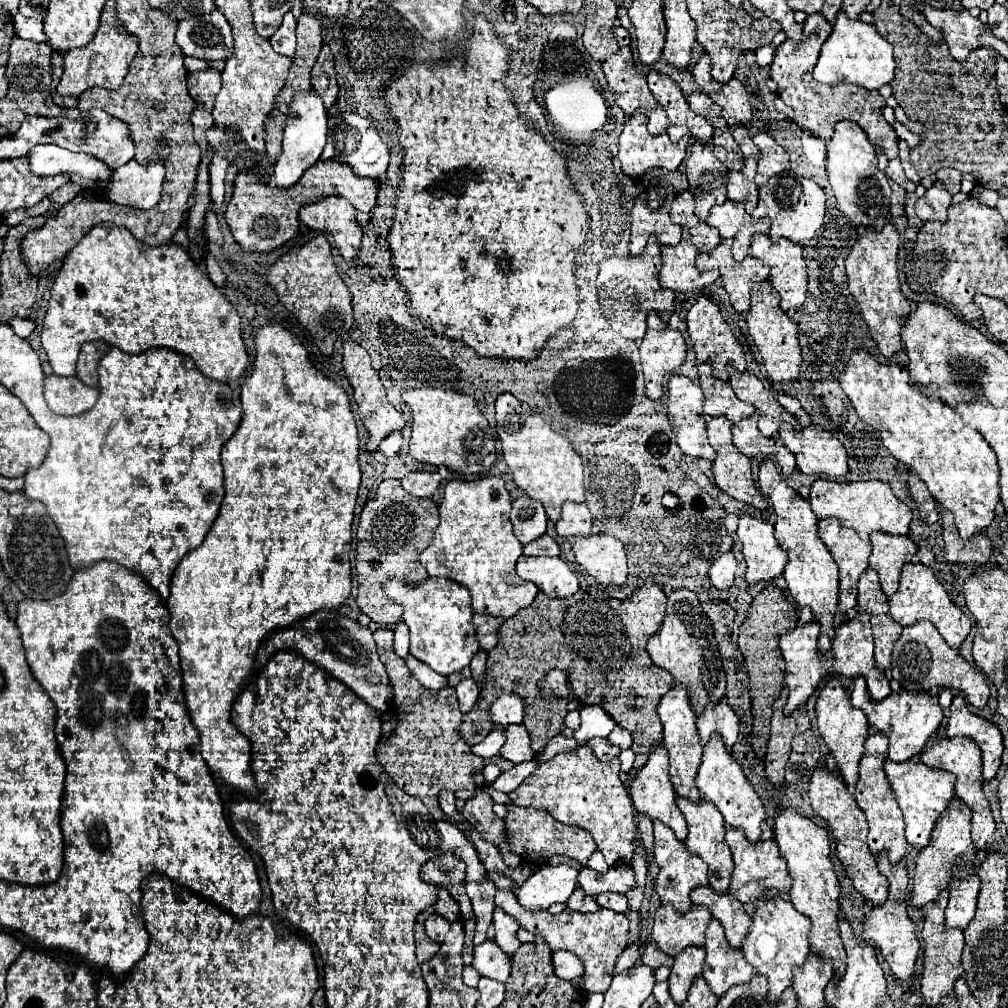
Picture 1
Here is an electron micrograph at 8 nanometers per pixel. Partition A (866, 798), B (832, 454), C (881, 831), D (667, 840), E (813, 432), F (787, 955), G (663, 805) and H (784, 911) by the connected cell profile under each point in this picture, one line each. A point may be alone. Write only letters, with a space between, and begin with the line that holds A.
A C
B E
D
F H
G

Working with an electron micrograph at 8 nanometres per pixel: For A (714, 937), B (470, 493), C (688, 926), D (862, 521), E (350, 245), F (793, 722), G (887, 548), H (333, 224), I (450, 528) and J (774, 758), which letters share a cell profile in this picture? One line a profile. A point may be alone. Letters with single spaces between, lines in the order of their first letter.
A
B I
C
D
E H
F J
G

